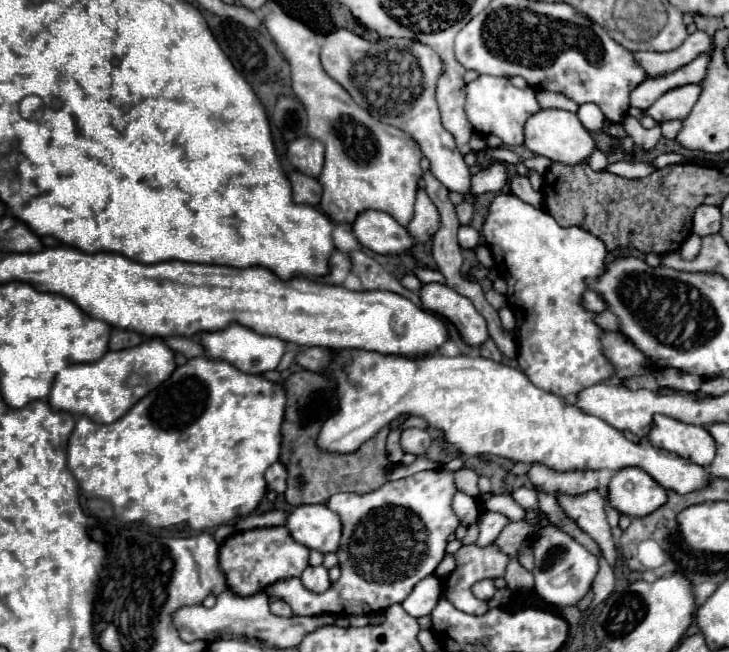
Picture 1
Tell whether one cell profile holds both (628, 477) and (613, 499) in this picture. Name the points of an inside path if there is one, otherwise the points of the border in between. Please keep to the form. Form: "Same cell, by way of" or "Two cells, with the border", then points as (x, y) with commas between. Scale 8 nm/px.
Same cell, by way of (616, 490)

